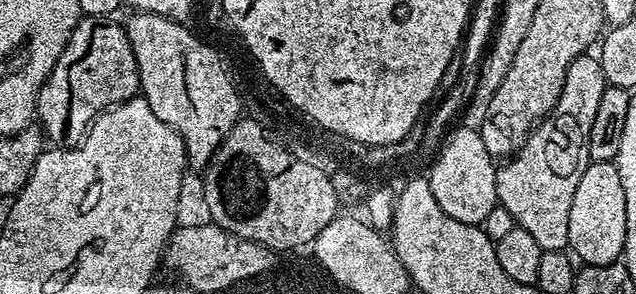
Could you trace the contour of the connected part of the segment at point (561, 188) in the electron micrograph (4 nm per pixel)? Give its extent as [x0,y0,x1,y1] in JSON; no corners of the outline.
[496,54,606,252]

